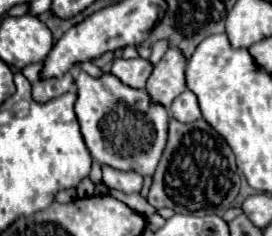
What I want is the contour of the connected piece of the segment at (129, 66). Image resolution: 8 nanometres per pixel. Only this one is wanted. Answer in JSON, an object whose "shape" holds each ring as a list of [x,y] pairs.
{"shape":[[[118,58],[112,64],[112,74],[130,88],[144,88],[150,72],[152,72],[152,64],[142,58],[134,58],[134,60]]]}

